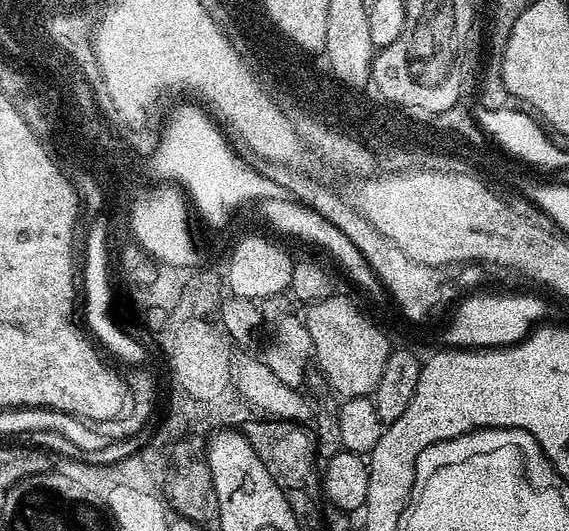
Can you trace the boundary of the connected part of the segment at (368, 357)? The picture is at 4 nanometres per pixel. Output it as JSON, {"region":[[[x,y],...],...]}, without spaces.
{"region":[[[333,295],[307,306],[306,320],[315,349],[315,364],[320,364],[333,394],[341,398],[371,397],[376,392],[386,361],[393,351],[388,337],[372,321],[367,321],[344,297]]]}

